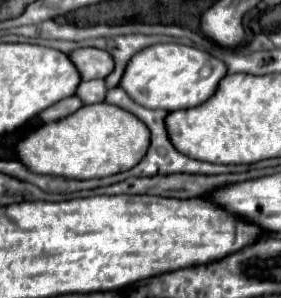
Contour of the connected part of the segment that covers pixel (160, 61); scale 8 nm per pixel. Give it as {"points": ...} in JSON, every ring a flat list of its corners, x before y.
{"points":[[154,44,150,48,144,48,142,52,138,52,138,56,134,56,134,60,130,60,120,86,126,88,134,102,146,108,162,108,174,112,204,104,216,92,226,72,228,68,222,60,194,46]]}

